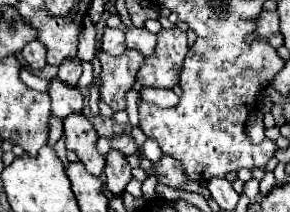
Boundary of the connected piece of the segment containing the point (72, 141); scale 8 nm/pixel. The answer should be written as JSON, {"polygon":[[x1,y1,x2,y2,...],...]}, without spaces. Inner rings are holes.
{"polygon":[[70,114,64,120,66,148,74,150,86,170,94,176,100,176,104,168,104,156,96,152,96,130,84,114]]}

